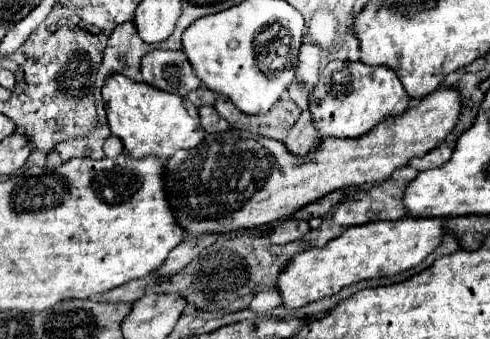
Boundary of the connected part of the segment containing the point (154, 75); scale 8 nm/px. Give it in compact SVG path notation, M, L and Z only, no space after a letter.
M181 50L147 52L147 56L141 60L141 76L143 82L177 96L187 96L201 84Z

